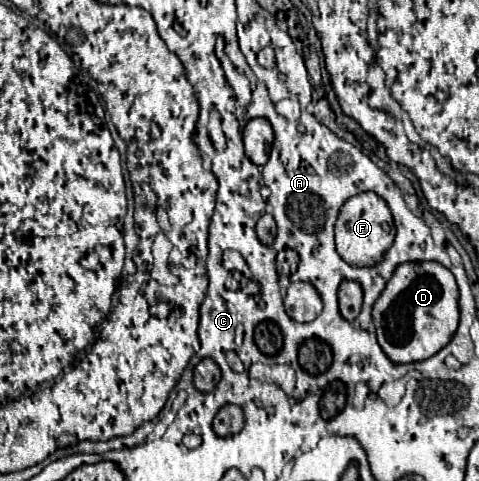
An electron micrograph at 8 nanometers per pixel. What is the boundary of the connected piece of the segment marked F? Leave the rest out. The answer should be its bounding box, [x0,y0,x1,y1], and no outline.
[334,191,394,267]

